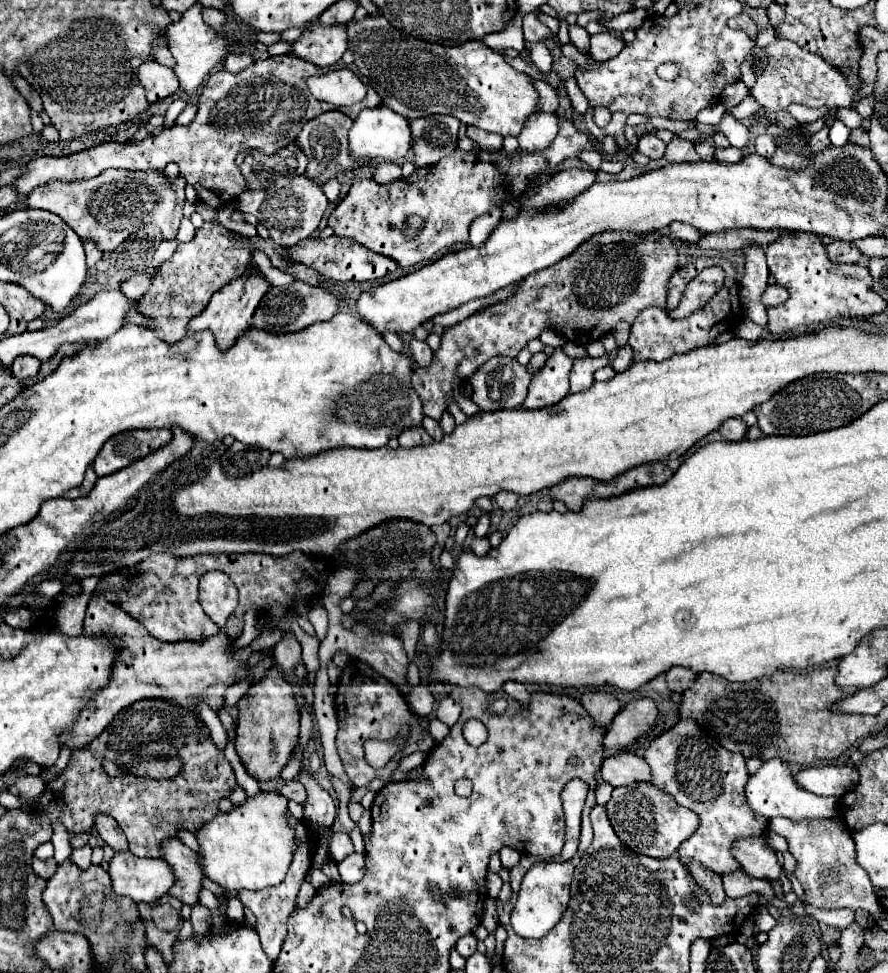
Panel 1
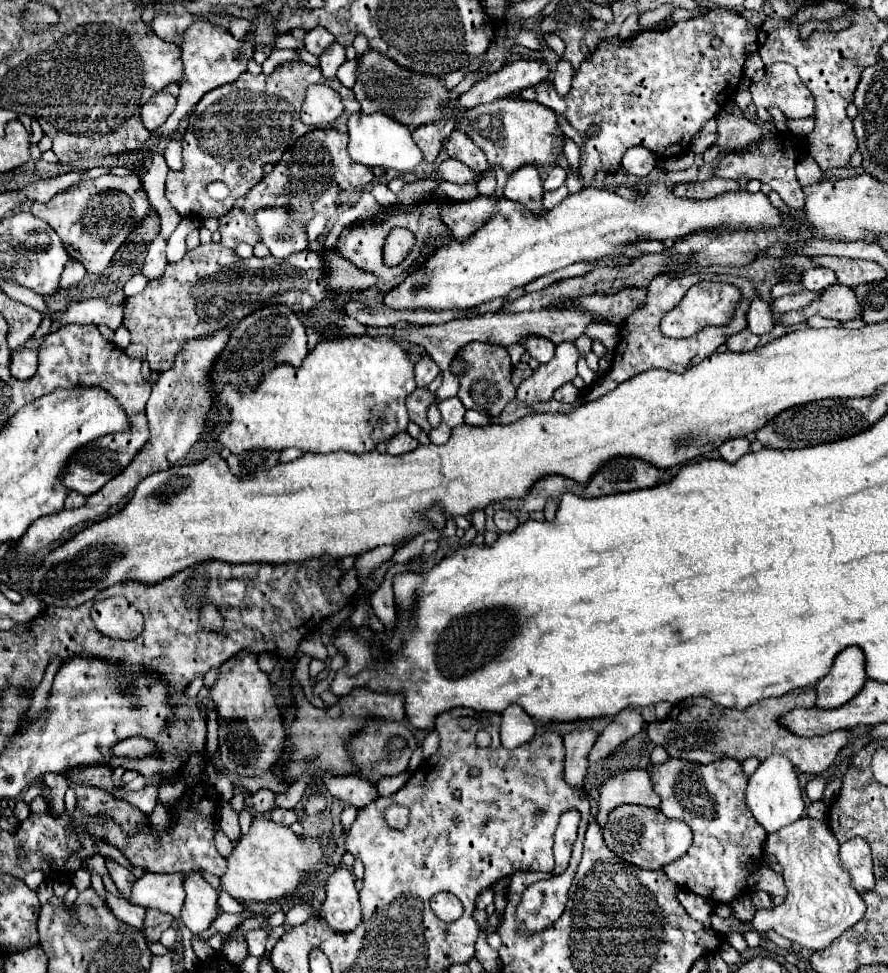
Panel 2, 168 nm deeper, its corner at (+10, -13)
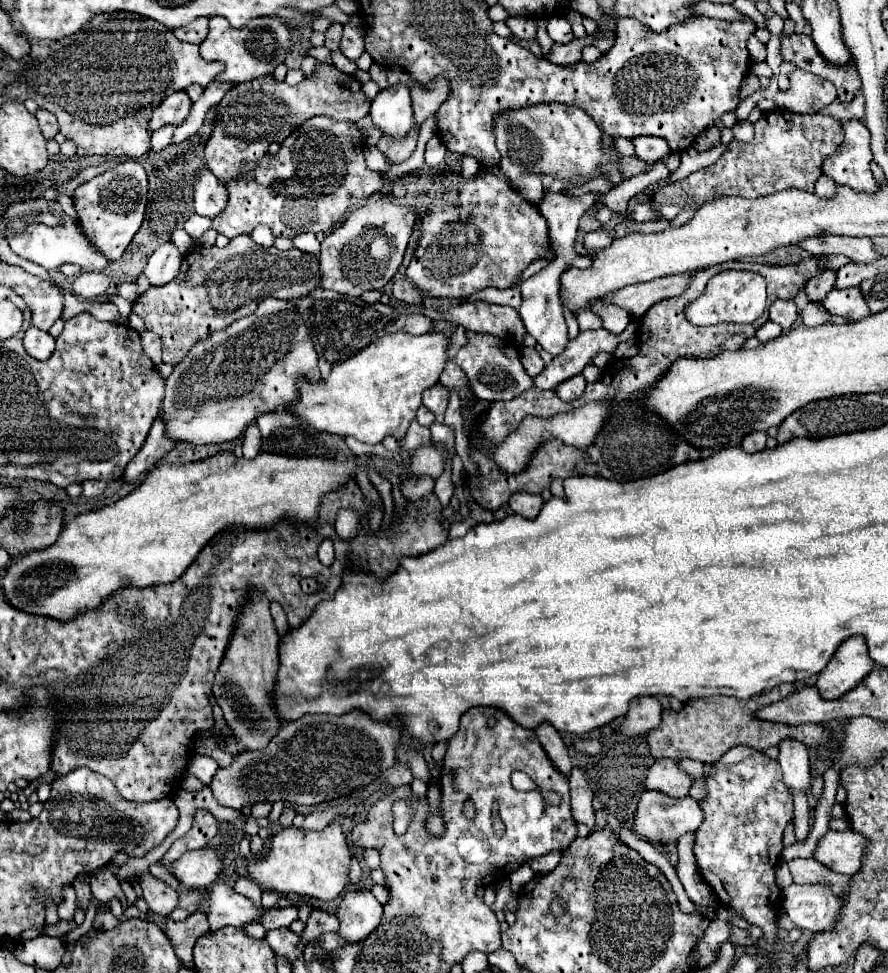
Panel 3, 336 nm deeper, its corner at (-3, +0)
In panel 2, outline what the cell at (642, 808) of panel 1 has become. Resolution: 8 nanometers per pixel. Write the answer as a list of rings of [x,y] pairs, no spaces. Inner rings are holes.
[[[635,804],[617,806],[609,814],[609,820],[603,828],[603,838],[619,858],[623,858],[629,864],[641,866],[645,870],[657,870],[681,858],[693,842],[691,828],[685,822],[671,820],[657,808],[635,806]]]

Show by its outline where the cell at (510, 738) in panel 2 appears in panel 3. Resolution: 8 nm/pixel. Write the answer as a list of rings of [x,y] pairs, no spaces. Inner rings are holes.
[[[548,721],[540,723],[534,731],[536,731],[542,747],[546,749],[548,757],[550,757],[552,763],[556,765],[556,769],[560,769],[562,773],[568,775],[570,769],[572,769],[572,761],[570,761],[570,757],[568,757],[568,751],[566,751],[566,745],[564,745],[560,733],[558,733]]]

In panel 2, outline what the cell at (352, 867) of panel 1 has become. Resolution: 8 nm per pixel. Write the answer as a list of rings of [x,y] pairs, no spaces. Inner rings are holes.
[[[339,868],[327,880],[327,898],[321,908],[323,920],[331,930],[345,934],[355,930],[361,922],[359,894],[355,890],[353,874],[347,868]]]

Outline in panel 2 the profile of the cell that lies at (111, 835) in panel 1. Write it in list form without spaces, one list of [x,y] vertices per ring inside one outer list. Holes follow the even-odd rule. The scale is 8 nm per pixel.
[[[107,858],[105,862],[107,862],[109,874],[111,874],[111,878],[113,878],[113,882],[115,882],[117,890],[119,890],[119,892],[121,892],[121,896],[127,900],[127,890],[131,890],[131,882],[135,882],[137,878],[135,878],[135,876],[133,876],[133,874],[131,874],[127,868],[119,866],[115,860]]]

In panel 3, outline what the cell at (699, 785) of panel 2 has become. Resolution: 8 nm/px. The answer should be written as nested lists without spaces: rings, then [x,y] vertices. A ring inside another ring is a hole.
[[[736,745],[728,749],[718,761],[704,765],[704,785],[706,797],[698,801],[704,811],[704,823],[696,831],[694,841],[698,869],[724,905],[738,909],[748,923],[762,927],[768,941],[774,941],[778,931],[774,919],[780,909],[780,887],[774,881],[774,873],[780,863],[784,827],[792,821],[792,795],[780,781],[780,765],[762,751]]]

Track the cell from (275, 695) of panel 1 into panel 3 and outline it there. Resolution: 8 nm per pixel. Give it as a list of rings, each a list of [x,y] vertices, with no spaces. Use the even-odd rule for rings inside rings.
[[[254,595],[252,601],[244,607],[240,615],[240,625],[236,625],[236,633],[232,637],[232,645],[224,653],[224,661],[216,673],[214,693],[224,711],[224,721],[232,729],[238,743],[242,743],[248,751],[260,751],[268,747],[270,739],[278,733],[282,719],[274,709],[272,691],[276,687],[276,671],[278,671],[278,631],[272,623],[268,599],[262,595]]]

